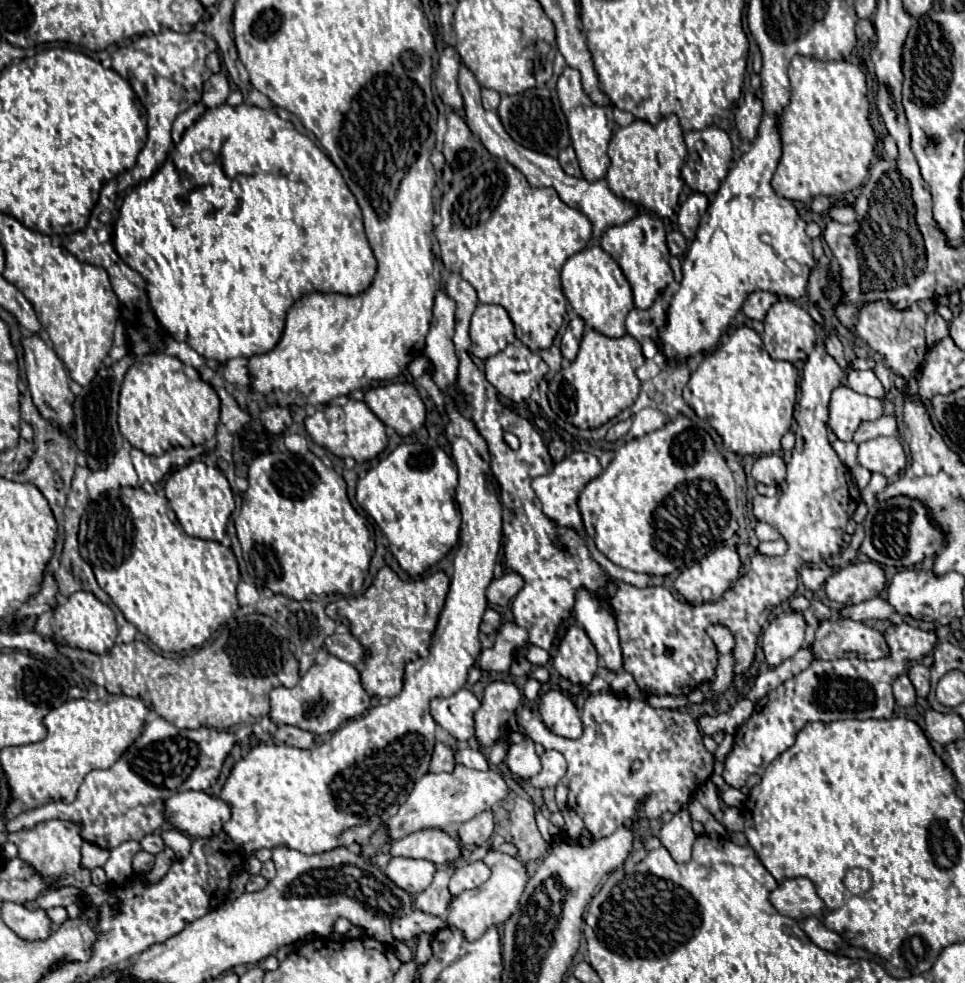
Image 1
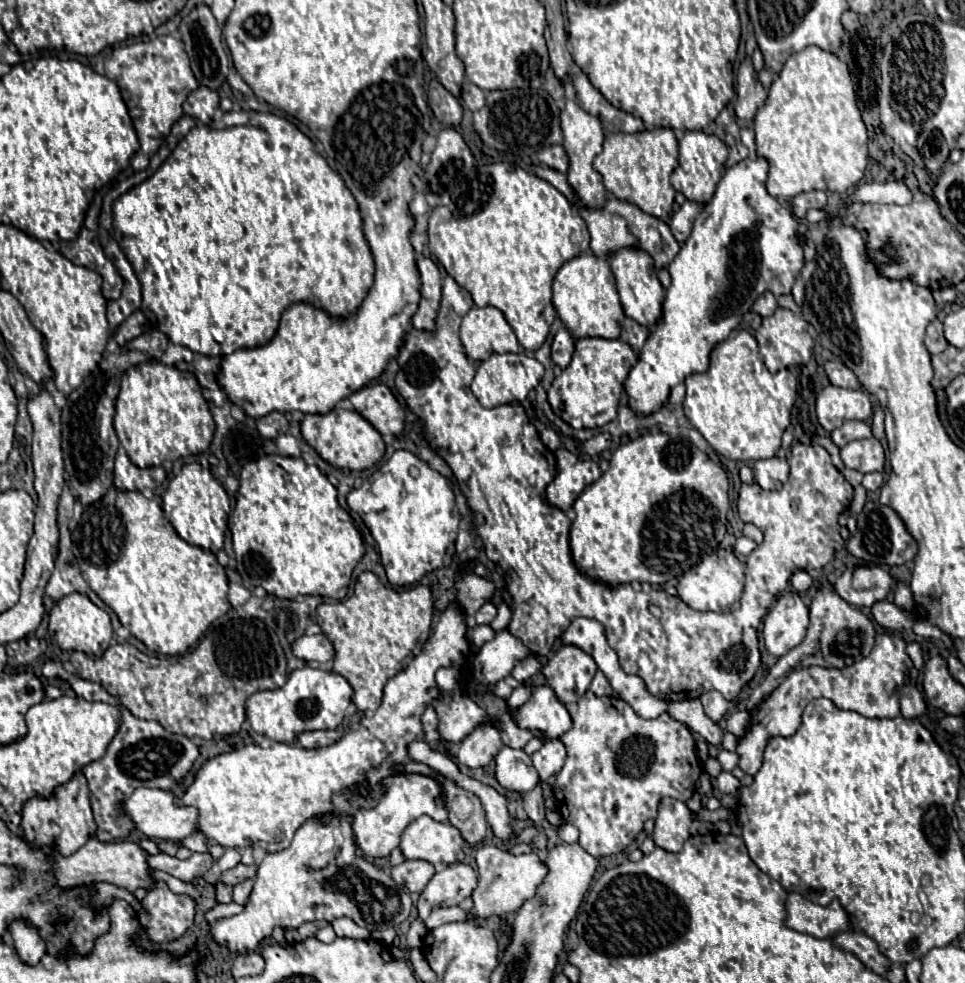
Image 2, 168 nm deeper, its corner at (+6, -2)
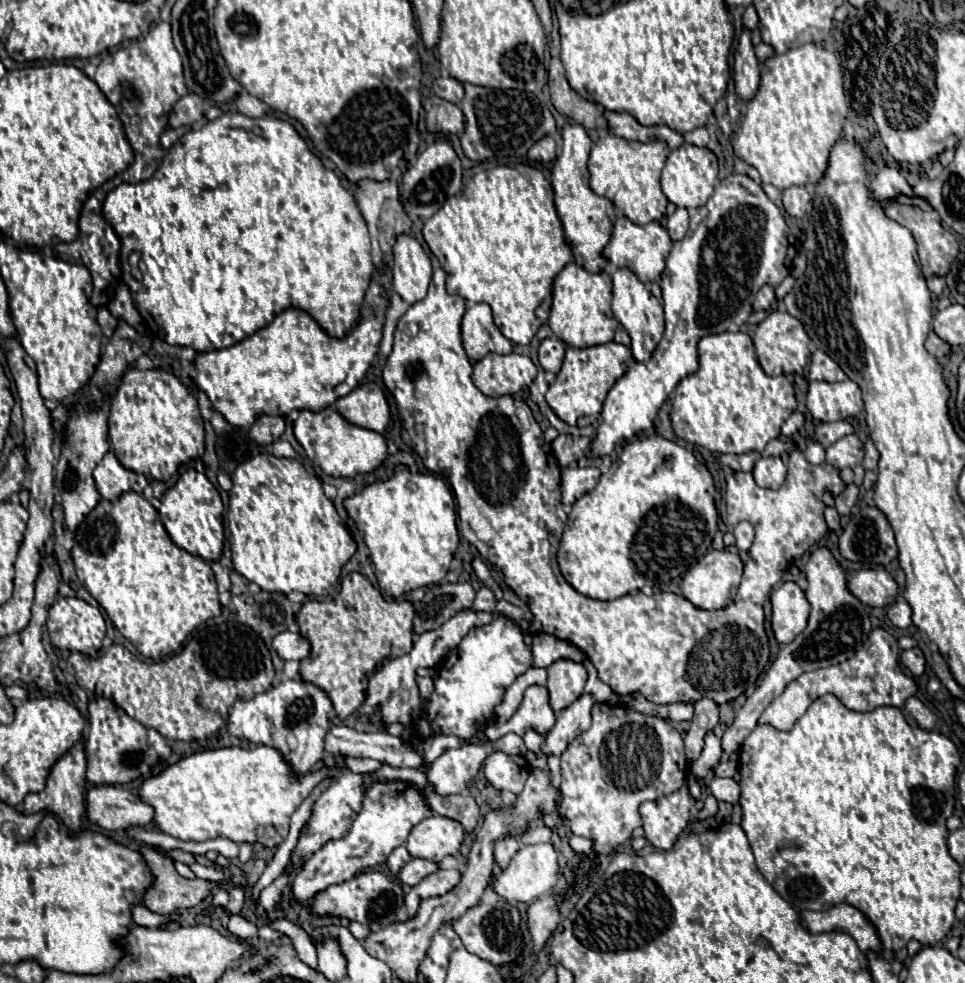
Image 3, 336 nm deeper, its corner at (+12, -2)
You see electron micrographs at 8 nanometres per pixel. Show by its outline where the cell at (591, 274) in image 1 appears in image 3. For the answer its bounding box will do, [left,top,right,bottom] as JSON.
[550,262,618,348]

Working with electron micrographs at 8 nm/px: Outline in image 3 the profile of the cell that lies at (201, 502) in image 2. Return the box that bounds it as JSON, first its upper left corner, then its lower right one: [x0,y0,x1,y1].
[160,470,224,562]

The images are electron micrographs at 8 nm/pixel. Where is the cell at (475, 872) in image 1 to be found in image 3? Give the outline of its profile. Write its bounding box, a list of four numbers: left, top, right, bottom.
[404,870,460,916]

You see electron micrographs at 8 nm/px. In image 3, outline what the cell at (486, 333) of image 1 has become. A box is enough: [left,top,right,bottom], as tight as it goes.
[462,304,512,360]

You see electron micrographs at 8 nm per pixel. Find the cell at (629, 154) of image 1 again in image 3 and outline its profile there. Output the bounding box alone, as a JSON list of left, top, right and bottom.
[588,132,668,224]

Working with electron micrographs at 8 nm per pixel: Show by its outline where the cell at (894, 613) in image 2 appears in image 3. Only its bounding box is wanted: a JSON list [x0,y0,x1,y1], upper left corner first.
[888,602,912,628]

